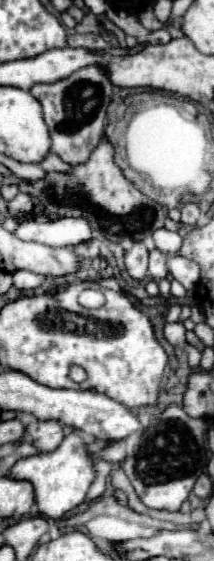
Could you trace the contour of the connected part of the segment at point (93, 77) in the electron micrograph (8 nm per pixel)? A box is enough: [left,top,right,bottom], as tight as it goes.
[30,66,112,164]

